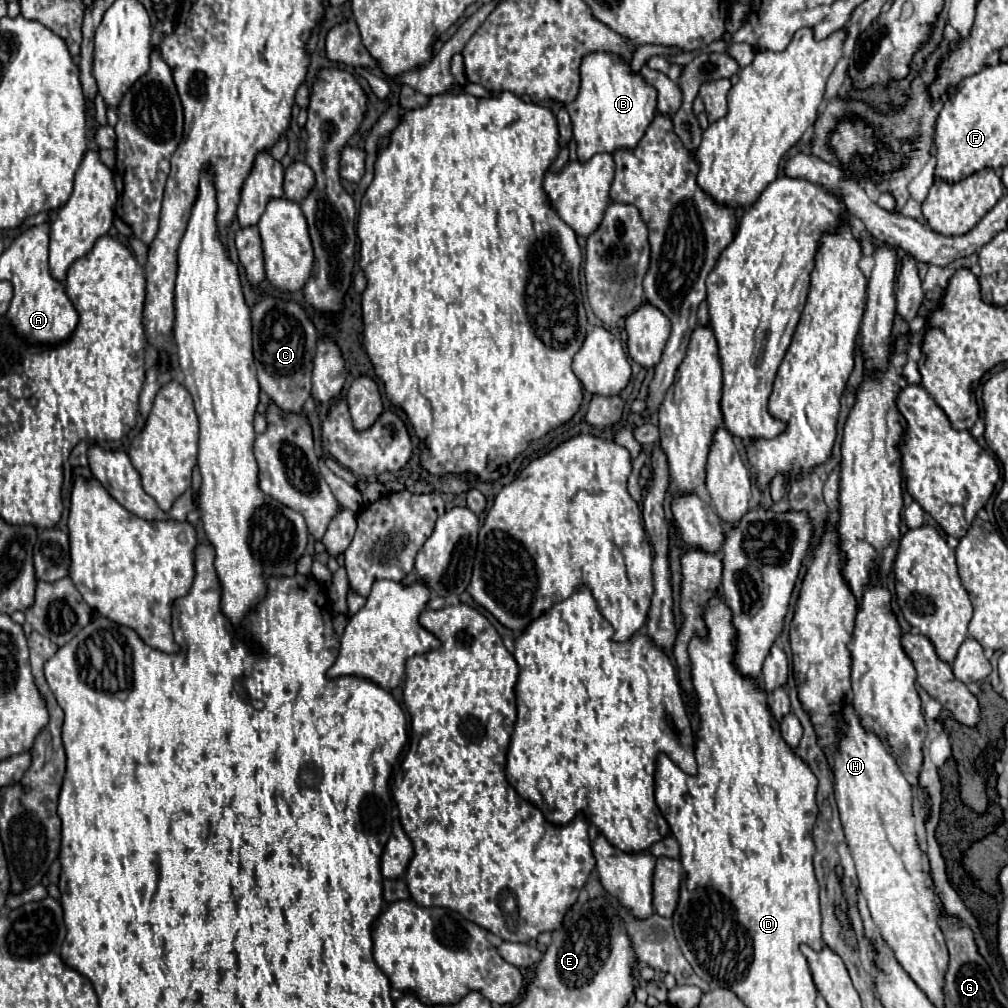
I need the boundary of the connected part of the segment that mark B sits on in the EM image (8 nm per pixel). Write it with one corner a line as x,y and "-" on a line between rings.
591,53
581,63
581,89
573,103
567,105
581,163
597,153
615,153
617,149
633,149
645,135
649,121
655,117
657,91
647,85
641,75
631,75
627,63
611,53

